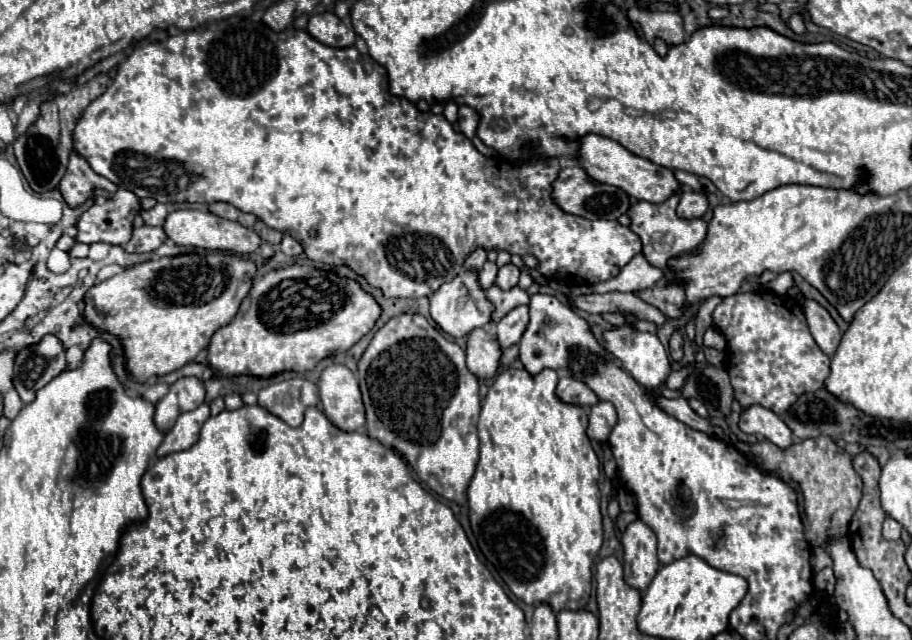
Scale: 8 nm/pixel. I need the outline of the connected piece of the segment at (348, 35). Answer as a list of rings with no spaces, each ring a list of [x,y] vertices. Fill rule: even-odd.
[[[323,12],[313,14],[307,24],[307,32],[317,38],[319,42],[325,42],[327,46],[353,46],[355,44],[355,32],[347,28],[341,18],[335,12]]]

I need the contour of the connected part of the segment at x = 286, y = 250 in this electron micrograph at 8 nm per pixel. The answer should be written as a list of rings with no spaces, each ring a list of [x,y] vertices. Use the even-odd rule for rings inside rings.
[[[283,234],[283,240],[281,240],[281,244],[279,244],[279,250],[281,250],[283,254],[287,254],[287,256],[299,256],[299,254],[303,252],[301,244],[299,244],[295,238],[291,238],[289,234]]]

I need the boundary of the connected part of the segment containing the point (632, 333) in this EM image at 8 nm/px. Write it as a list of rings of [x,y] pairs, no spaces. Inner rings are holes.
[[[623,312],[625,316],[625,324],[623,326],[615,326],[611,330],[605,330],[603,332],[603,338],[601,338],[601,346],[605,348],[607,354],[611,354],[617,364],[627,370],[641,386],[645,388],[657,388],[671,372],[671,362],[667,358],[667,352],[661,344],[661,340],[657,338],[657,334],[651,334],[651,332],[641,332],[635,328],[635,324],[639,322],[639,318],[635,314],[629,314],[629,312]]]

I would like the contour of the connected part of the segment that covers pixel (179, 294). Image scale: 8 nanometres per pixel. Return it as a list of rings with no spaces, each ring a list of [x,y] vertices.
[[[207,252],[207,254],[183,254],[171,258],[151,258],[133,268],[125,268],[109,280],[93,286],[85,296],[85,320],[97,326],[101,332],[111,332],[121,338],[127,370],[137,382],[147,382],[151,376],[165,376],[187,362],[193,362],[211,342],[213,334],[227,326],[243,298],[251,292],[257,264],[241,254],[233,252]]]

